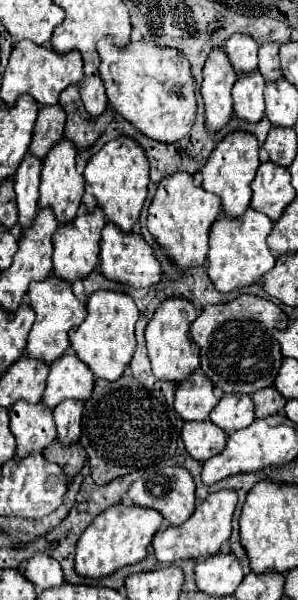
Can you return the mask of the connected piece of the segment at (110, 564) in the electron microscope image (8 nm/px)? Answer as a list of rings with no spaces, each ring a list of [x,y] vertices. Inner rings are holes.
[[[115,503],[107,507],[103,513],[99,513],[93,523],[83,531],[83,535],[77,541],[77,555],[75,555],[75,569],[83,577],[105,577],[113,571],[133,565],[141,561],[147,555],[147,547],[157,533],[157,529],[163,525],[165,517],[159,511],[145,509],[145,507],[133,507],[127,503]]]

